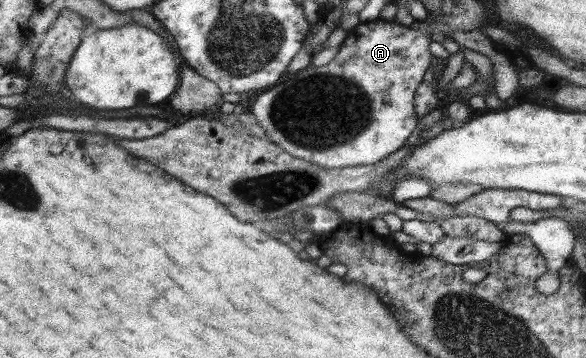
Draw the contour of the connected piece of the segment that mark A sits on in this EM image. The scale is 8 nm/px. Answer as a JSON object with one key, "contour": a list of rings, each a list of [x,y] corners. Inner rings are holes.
{"contour":[[[378,18],[359,23],[349,31],[331,62],[320,67],[311,63],[280,85],[264,90],[254,101],[251,113],[270,141],[293,157],[326,169],[374,165],[398,152],[418,125],[414,95],[431,65],[431,41],[428,31],[414,30],[391,20]]]}

